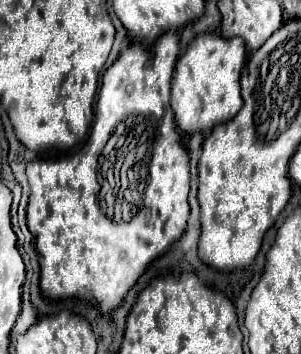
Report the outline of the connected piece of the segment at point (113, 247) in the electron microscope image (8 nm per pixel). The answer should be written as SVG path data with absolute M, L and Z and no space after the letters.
M166 32L162 38L158 38L158 44L154 48L146 50L142 44L132 44L128 50L124 50L118 60L106 70L98 100L96 100L96 112L94 112L94 124L90 128L86 144L66 160L42 160L34 158L26 166L26 176L30 182L30 200L28 200L28 230L34 236L36 250L40 254L40 292L46 298L62 300L62 298L82 298L88 302L94 302L100 314L108 314L114 308L118 308L128 294L128 290L136 284L136 280L146 272L150 262L164 254L172 242L176 242L186 228L186 220L190 216L190 204L188 204L188 192L190 192L190 170L188 170L188 152L180 144L180 134L174 124L174 114L170 108L170 80L174 74L176 60L180 56L178 48L178 34Z

